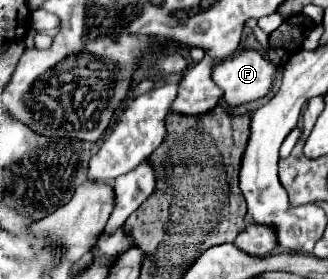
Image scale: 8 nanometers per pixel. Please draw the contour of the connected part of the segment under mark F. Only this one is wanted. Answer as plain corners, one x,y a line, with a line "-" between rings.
239,50
231,60
213,66
213,82
224,92
229,108
257,100
267,94
277,78
279,66
261,58
255,50

